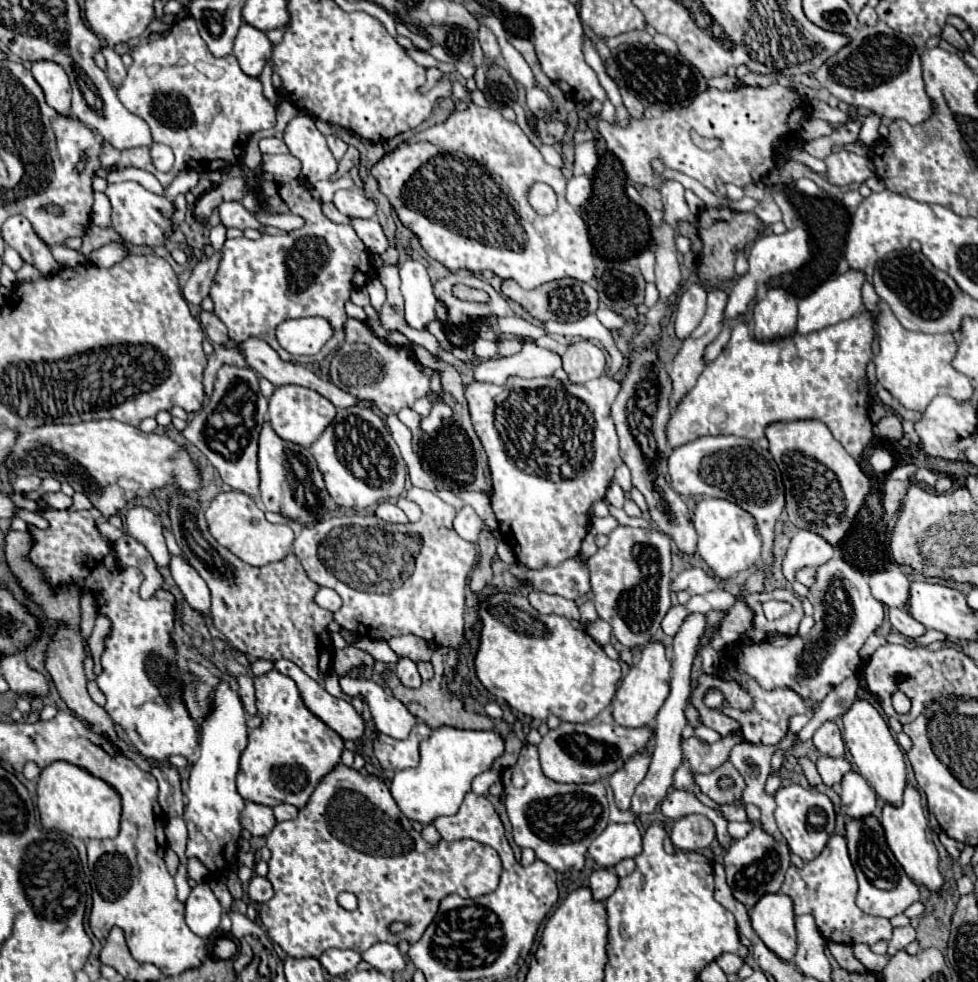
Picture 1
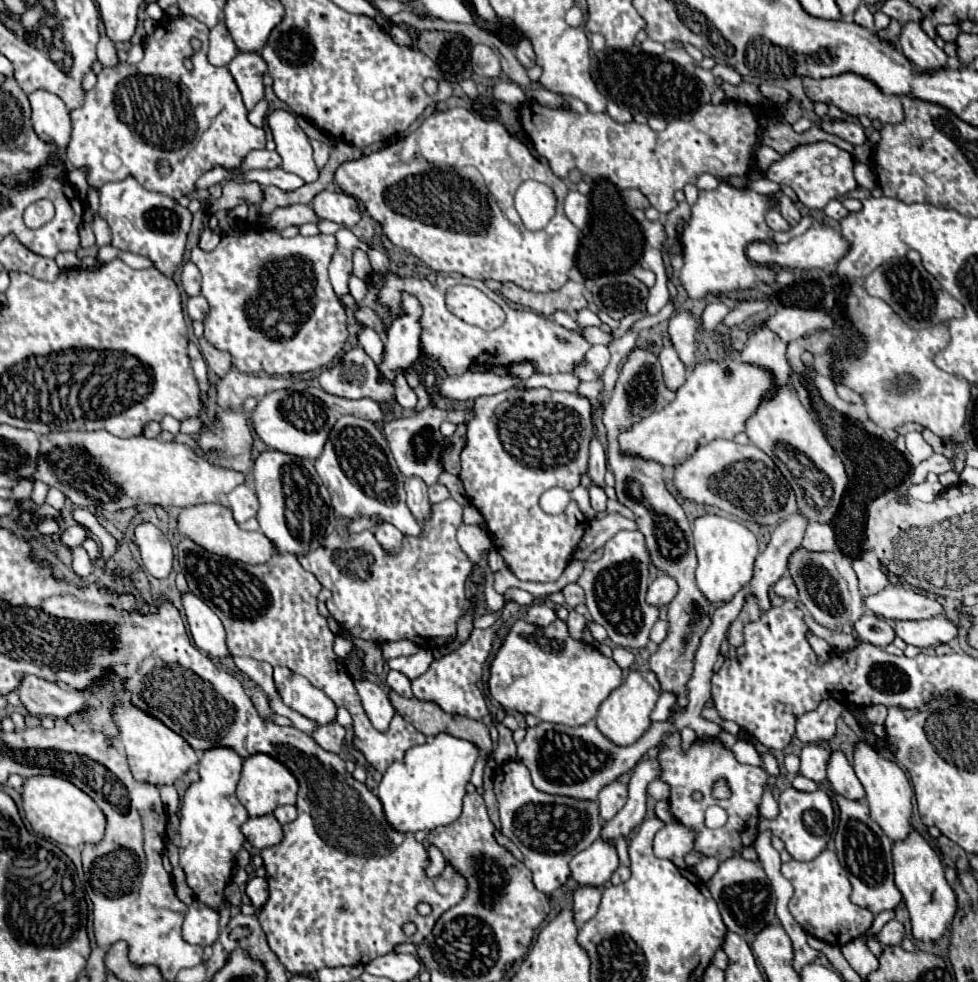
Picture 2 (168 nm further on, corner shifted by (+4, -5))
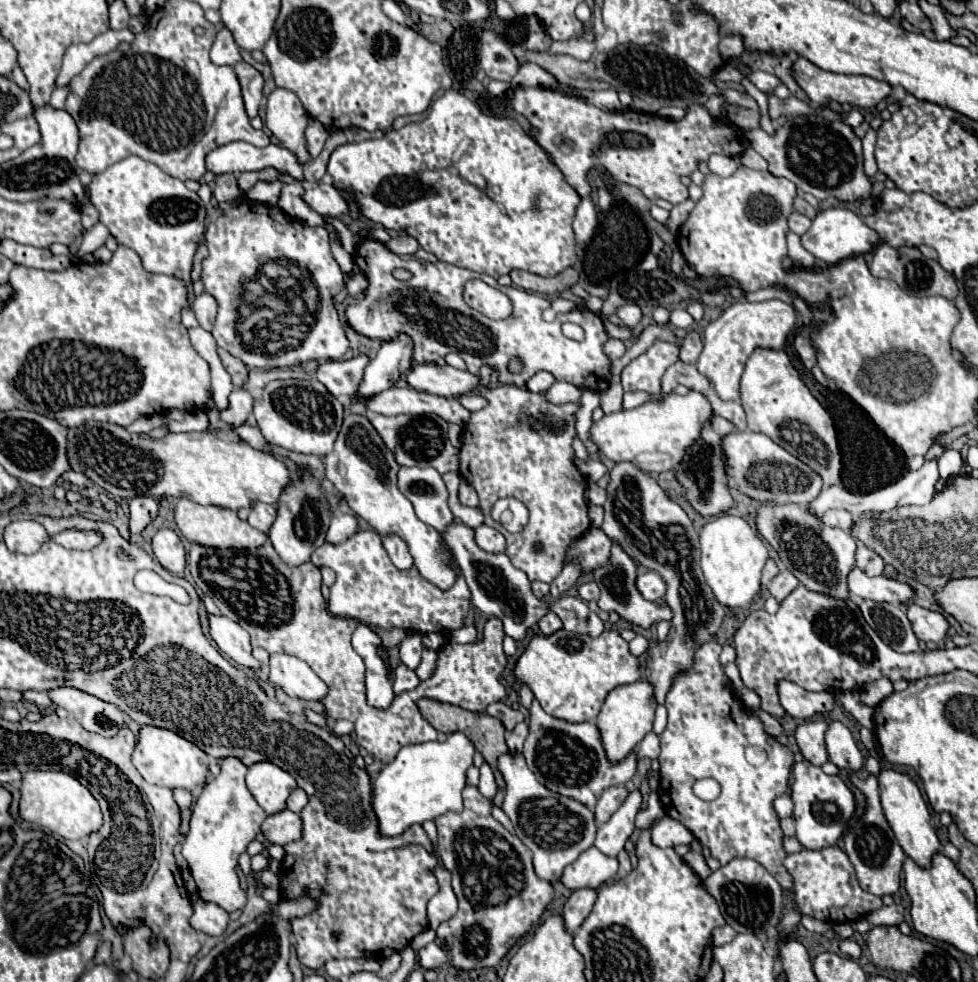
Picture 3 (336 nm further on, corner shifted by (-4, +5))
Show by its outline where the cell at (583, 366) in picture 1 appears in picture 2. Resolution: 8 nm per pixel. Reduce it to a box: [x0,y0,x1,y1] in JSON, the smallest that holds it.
[571,346,611,382]

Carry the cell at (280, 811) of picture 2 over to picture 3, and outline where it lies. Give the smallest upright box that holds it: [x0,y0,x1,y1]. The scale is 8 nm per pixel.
[287,788,307,812]

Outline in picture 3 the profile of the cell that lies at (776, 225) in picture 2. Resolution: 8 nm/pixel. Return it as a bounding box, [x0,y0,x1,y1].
[789,212,811,236]

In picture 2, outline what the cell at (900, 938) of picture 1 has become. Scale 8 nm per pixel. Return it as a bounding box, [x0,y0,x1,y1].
[877,920,905,946]

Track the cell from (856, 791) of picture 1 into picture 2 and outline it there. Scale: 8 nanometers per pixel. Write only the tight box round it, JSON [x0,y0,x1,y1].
[827,752,865,802]

